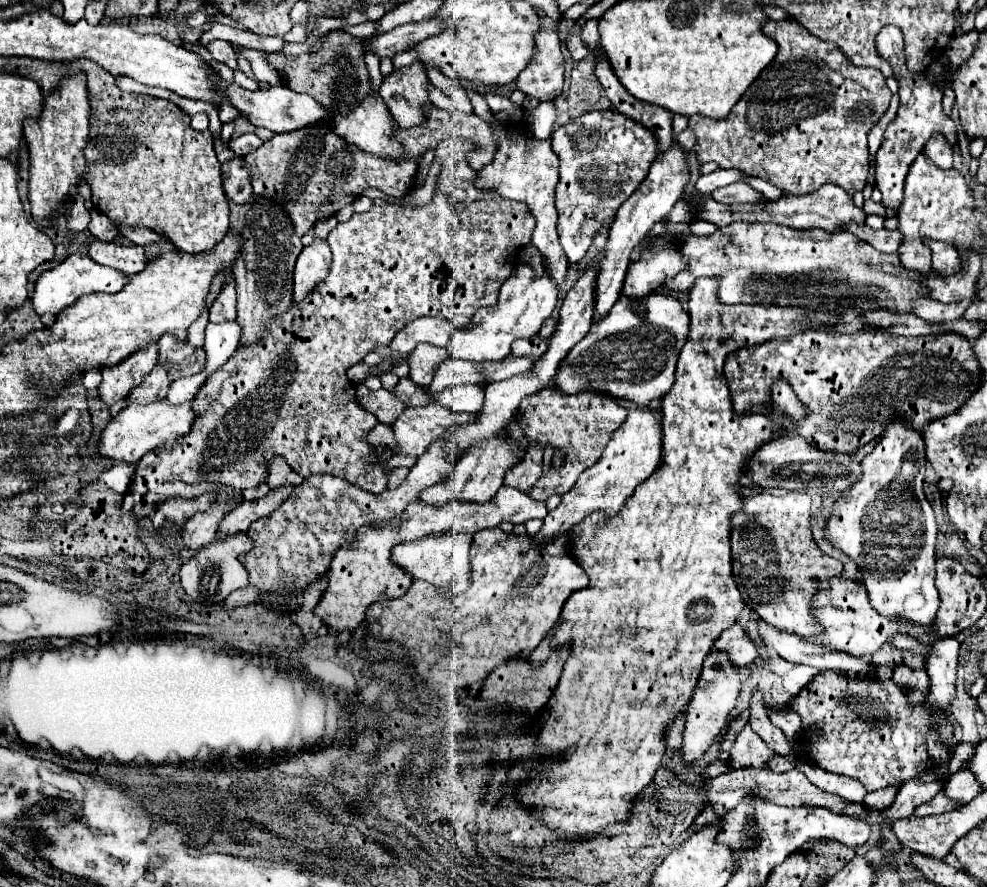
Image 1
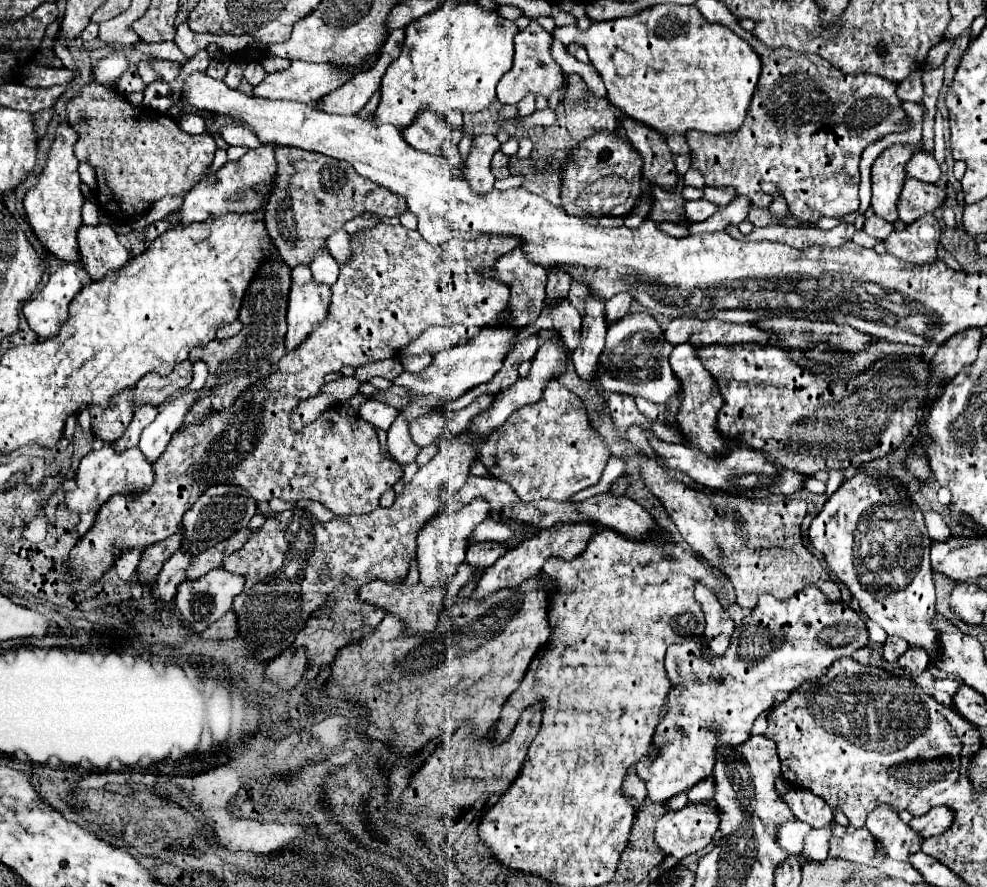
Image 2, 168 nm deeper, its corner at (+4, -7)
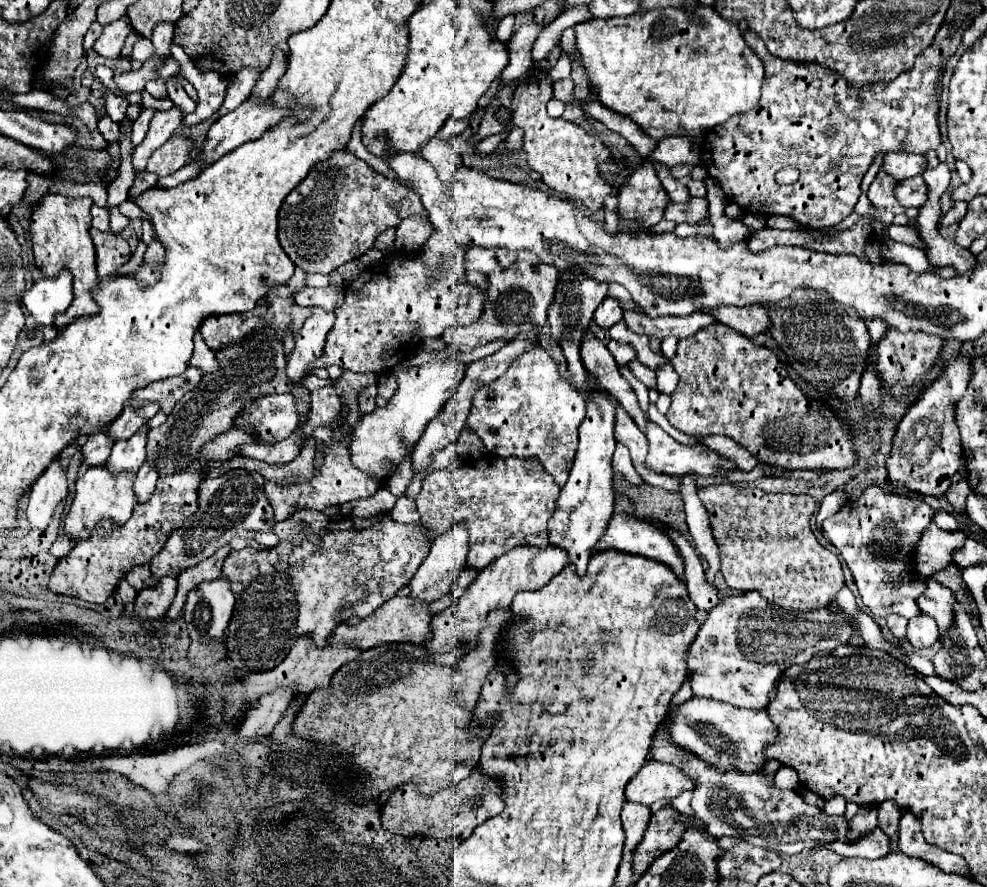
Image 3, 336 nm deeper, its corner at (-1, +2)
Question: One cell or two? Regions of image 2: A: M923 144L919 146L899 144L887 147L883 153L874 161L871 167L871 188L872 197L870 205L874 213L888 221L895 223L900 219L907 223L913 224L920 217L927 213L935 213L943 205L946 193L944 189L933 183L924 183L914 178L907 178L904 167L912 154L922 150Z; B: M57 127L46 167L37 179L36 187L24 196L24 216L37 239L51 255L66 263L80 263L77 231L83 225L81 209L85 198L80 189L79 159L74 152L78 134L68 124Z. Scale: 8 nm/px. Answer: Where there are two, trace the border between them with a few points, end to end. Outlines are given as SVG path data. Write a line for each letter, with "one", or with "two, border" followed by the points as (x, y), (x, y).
A: two, border (907, 178), (903, 182), (896, 203), (896, 211), (899, 218)
B: one

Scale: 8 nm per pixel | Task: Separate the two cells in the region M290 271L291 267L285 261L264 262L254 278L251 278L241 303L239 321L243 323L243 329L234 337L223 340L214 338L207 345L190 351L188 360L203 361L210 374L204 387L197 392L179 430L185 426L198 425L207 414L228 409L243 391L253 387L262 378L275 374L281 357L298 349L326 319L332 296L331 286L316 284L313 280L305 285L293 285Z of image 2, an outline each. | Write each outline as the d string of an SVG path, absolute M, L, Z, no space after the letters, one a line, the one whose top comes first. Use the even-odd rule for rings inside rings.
M268 260L259 266L254 278L244 294L239 321L243 329L229 339L210 341L203 347L192 349L190 362L203 361L210 374L204 387L197 392L196 399L190 407L179 430L185 426L198 425L207 414L228 409L238 399L239 394L257 384L262 378L275 374L279 361L286 354L285 336L287 332L287 306L291 289L291 267L285 261Z
M310 280L305 285L291 284L287 306L286 352L292 353L306 341L326 319L332 292L331 286Z

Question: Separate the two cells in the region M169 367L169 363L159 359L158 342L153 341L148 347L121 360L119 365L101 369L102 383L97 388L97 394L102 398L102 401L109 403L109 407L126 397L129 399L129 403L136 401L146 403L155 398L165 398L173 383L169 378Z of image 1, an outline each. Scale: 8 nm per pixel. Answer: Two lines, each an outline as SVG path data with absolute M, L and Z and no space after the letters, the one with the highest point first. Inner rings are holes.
M153 341L148 347L121 360L119 365L101 369L102 383L97 388L97 394L111 407L118 400L128 397L159 361L158 342Z
M161 360L155 363L152 371L146 374L145 379L142 379L142 382L130 391L130 395L127 397L129 403L136 401L146 403L155 398L165 398L173 383L169 378L169 367L169 363Z

